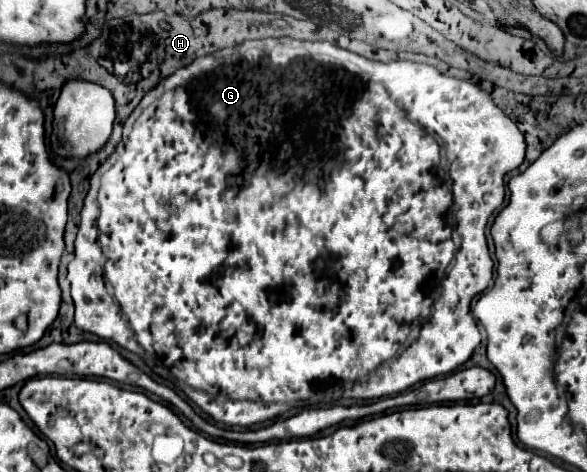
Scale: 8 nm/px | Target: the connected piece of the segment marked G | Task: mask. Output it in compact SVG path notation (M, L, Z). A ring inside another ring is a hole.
M270 38L250 40L234 48L224 48L220 52L228 54L210 54L204 58L196 58L192 66L184 66L182 70L164 78L158 88L147 92L124 122L123 138L115 152L92 176L89 192L84 198L84 208L80 212L80 230L74 242L74 260L68 264L68 280L72 284L72 298L76 306L76 326L84 332L92 332L104 340L116 342L130 352L136 352L158 376L169 381L174 388L178 382L178 388L190 401L206 414L210 414L216 422L228 426L260 424L280 414L284 402L306 402L320 392L324 392L324 402L332 402L338 396L380 398L400 394L422 380L448 374L462 366L480 344L480 332L470 314L470 302L476 294L488 288L492 278L492 262L486 246L484 228L488 216L504 202L504 176L524 162L526 142L520 130L492 102L492 96L488 92L466 80L440 74L436 68L426 64L382 64L370 60L370 72L374 74L374 78L370 80L370 76L356 76L354 68L342 66L344 50L336 50L336 46L332 44L308 44L290 38ZM288 66L302 66L300 94L288 94ZM434 134L446 150L448 174L452 180L442 168L440 144L436 142ZM454 220L458 220L456 232L462 244L454 256L454 264L448 276L442 282L442 296L434 302L428 292L424 292L424 286L430 286L430 280L436 276L436 268L438 272L444 272L452 260L454 244L450 236ZM414 326L420 326L420 334L414 342L404 346Z

